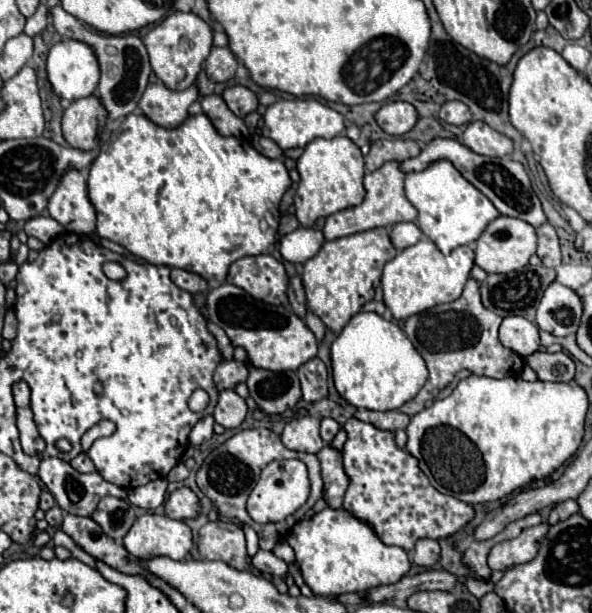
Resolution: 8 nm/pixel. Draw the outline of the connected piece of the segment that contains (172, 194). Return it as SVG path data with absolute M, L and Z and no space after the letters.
M205 113L187 117L179 127L165 129L145 119L127 115L109 135L103 151L93 161L87 179L89 199L97 211L97 233L123 245L133 255L167 267L181 267L205 277L211 285L227 281L229 267L249 255L271 255L277 243L279 201L291 187L281 159L259 155L247 141L223 137Z

